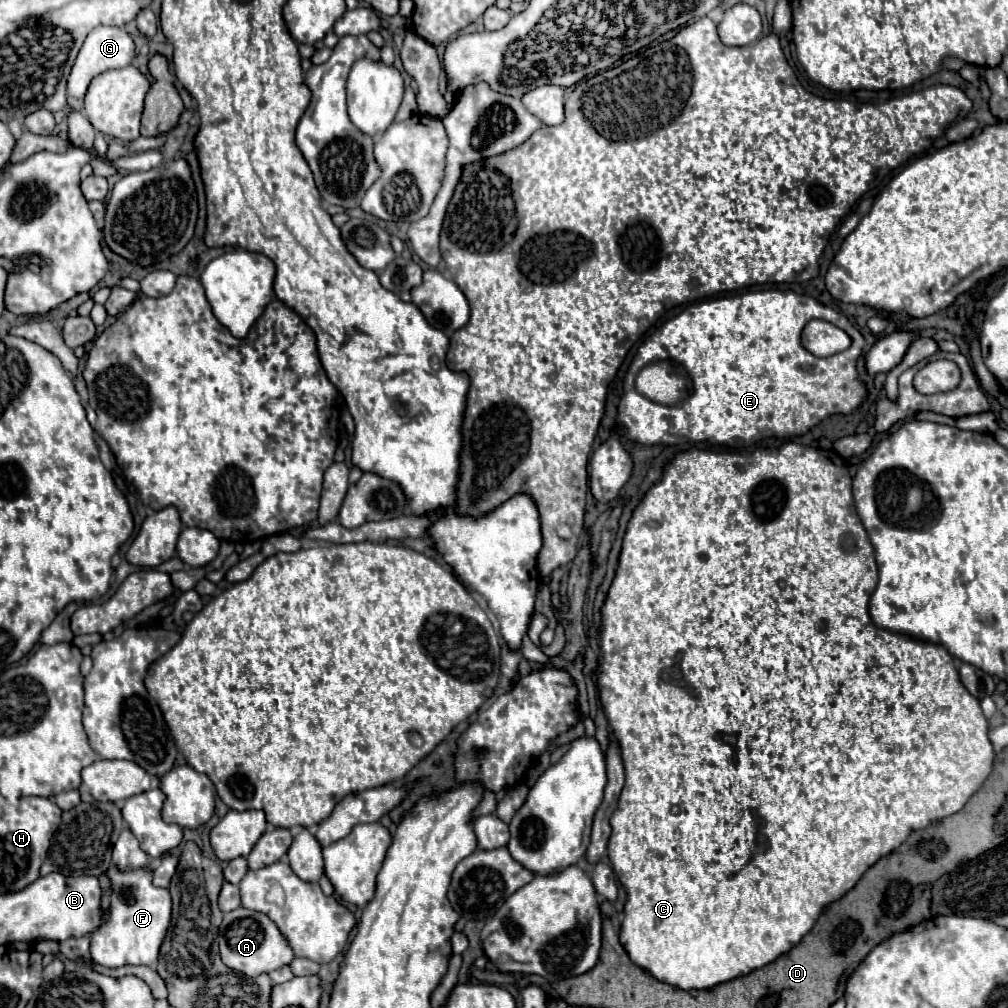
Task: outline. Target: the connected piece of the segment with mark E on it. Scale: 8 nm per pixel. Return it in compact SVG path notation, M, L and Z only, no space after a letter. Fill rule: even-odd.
M748 291L734 297L718 297L708 299L696 305L690 305L678 317L670 319L664 327L660 327L634 357L626 381L624 381L624 397L618 407L618 425L622 425L630 439L646 445L672 445L684 441L708 441L718 445L750 445L766 437L790 439L808 433L828 415L850 415L856 413L860 403L868 399L866 383L858 375L858 359L864 347L862 333L838 311L828 305L822 305L810 295L800 295L794 291ZM810 319L824 319L846 331L852 339L852 345L842 353L830 357L816 357L806 351L800 343L800 333ZM660 361L676 361L684 363L684 369L692 381L692 393L684 397L678 405L666 407L650 401L634 389L634 379L642 365L660 363Z

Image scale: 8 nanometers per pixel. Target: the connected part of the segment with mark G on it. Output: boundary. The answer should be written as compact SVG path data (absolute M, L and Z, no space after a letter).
M96 27L84 41L78 57L76 57L76 63L70 71L70 79L68 79L68 95L70 97L76 97L76 99L82 99L90 81L100 75L102 71L108 71L108 69L122 69L122 67L128 67L132 63L132 59L136 57L136 47L134 47L134 41L132 37L120 29L120 27Z

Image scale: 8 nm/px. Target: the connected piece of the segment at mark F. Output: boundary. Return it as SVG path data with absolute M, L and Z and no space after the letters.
M110 867L106 875L112 879L112 903L106 923L90 937L90 955L94 963L104 967L122 965L156 965L158 951L166 929L170 925L172 901L168 889L152 885L150 869L136 869L120 873Z

